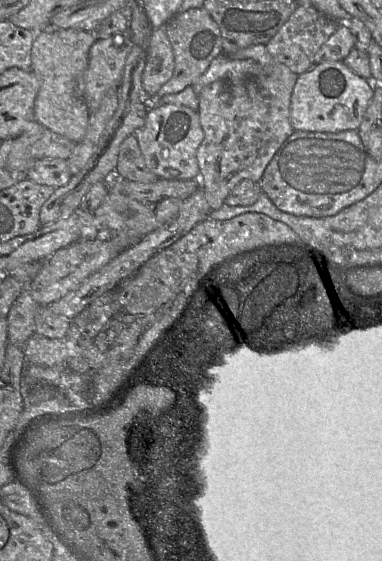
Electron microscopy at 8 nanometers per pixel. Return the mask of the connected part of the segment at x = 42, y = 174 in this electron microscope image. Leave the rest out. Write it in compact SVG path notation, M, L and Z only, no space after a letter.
M61 158L38 159L27 175L30 181L55 188L66 185L71 177L67 160Z

